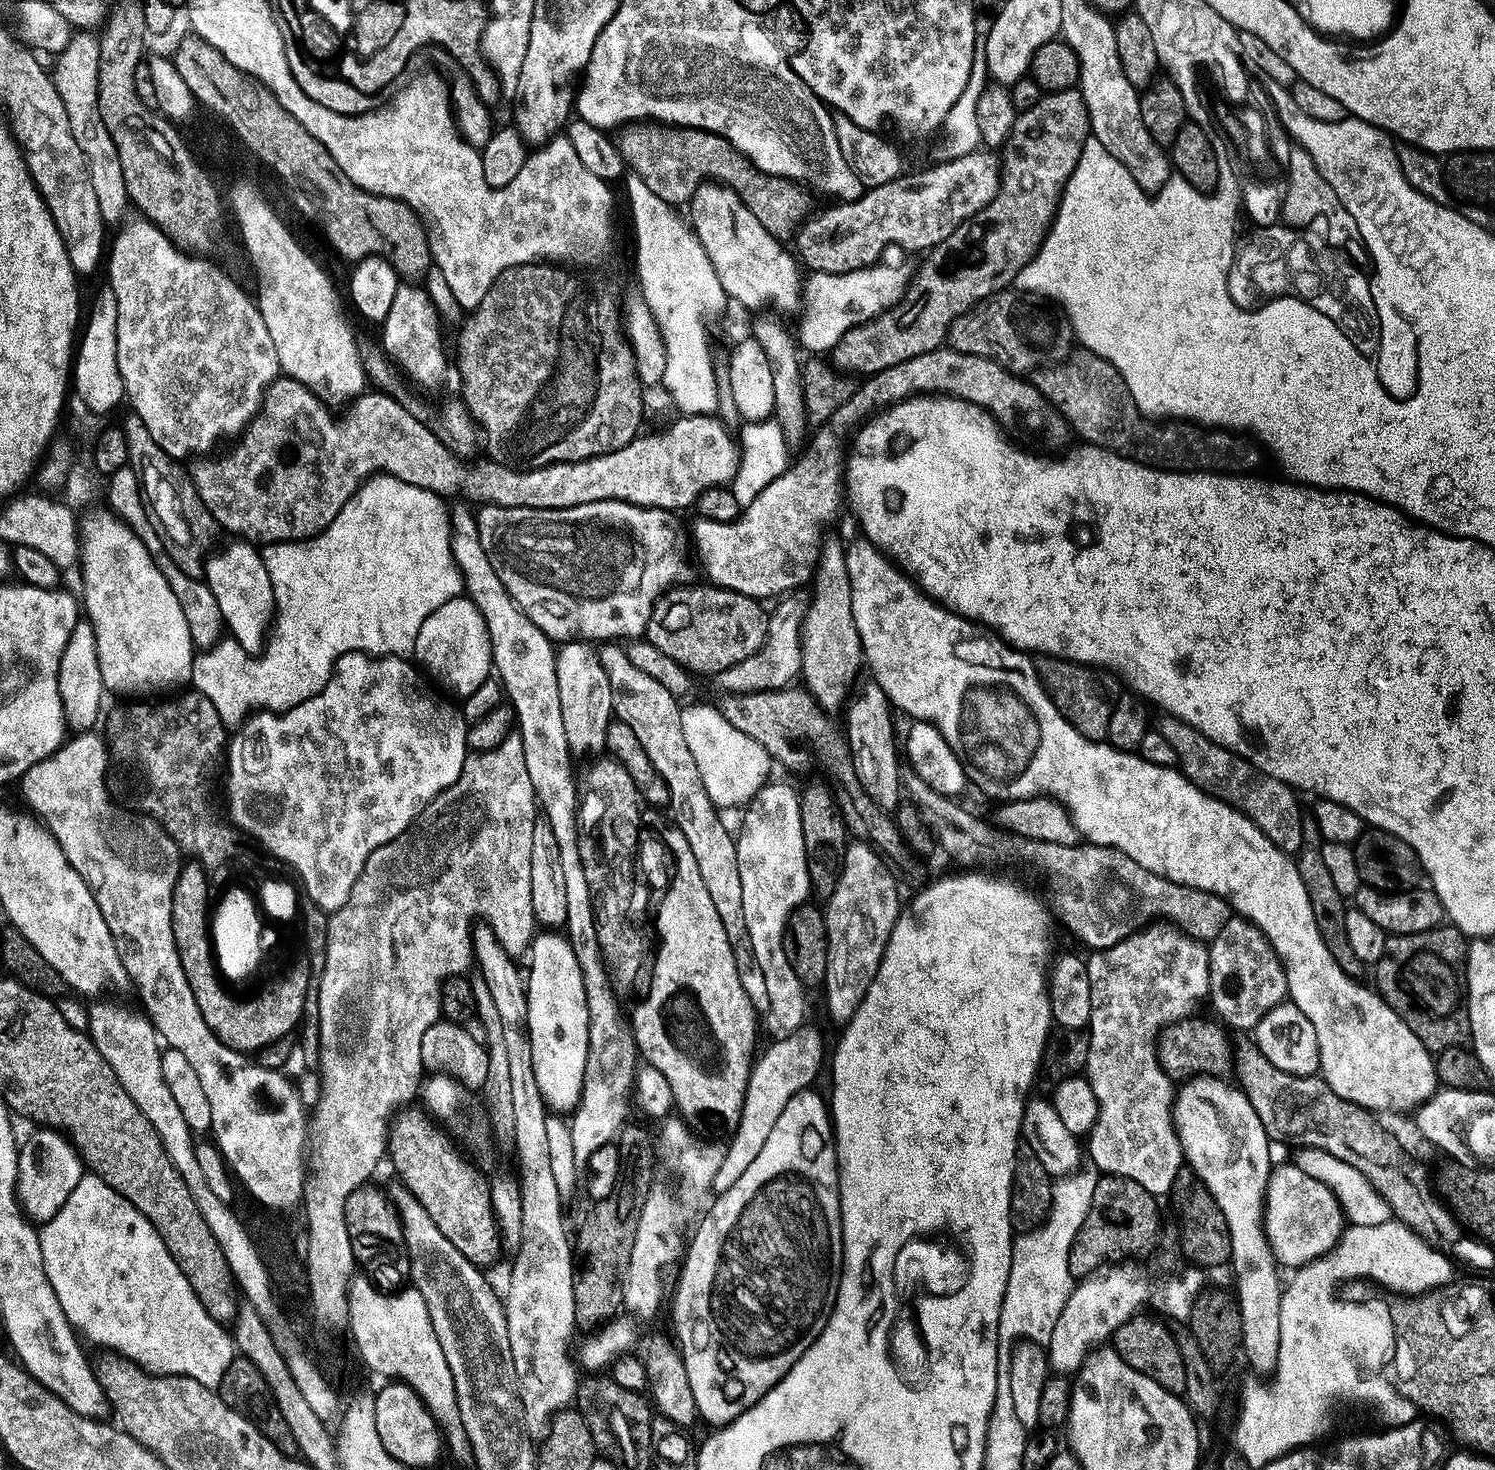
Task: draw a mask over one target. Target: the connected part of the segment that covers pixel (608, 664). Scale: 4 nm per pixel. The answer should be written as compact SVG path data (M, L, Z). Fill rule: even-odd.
M608 642L599 647L598 658L612 688L613 715L630 726L645 747L650 762L665 779L670 790L668 810L671 810L673 825L682 830L690 844L702 882L713 899L714 908L726 929L726 938L733 948L751 947L749 931L742 903L742 880L739 877L735 837L720 820L719 811L706 794L705 780L700 776L696 761L688 748L682 729L681 705L673 694L658 680L639 670L630 662L625 649L617 643Z

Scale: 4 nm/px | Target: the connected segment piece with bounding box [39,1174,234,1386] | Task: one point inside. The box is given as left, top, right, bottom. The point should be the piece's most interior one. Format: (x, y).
(112, 1273)

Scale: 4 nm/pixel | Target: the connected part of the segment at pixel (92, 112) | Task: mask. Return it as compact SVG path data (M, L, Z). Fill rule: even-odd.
M88 30L77 31L64 52L55 57L54 62L56 89L62 98L62 106L66 106L70 130L73 131L74 138L88 163L90 182L94 182L94 194L98 197L98 210L102 210L105 225L119 225L125 219L124 211L130 208L130 201L122 162L118 158L118 146L114 146L114 138L110 138L110 130L106 130L106 122L102 122L102 114L98 110L97 37Z

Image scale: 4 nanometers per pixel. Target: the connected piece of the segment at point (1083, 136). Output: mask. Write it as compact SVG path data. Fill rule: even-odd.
M1067 88L1061 92L1050 92L1041 95L1041 100L1036 100L1028 109L1021 111L1017 115L1014 126L1010 130L1010 134L1006 138L1004 147L999 153L1000 162L1000 189L996 196L984 209L978 214L974 214L962 226L958 226L958 230L954 230L954 234L950 234L950 238L946 238L942 243L937 244L923 257L924 265L920 269L915 269L914 275L908 281L908 287L904 289L904 295L900 297L897 304L892 305L885 312L881 312L874 320L868 321L867 324L861 324L858 328L851 328L846 334L842 334L842 338L832 348L830 353L830 363L836 372L841 374L859 374L861 377L867 378L873 376L876 372L886 370L890 366L898 366L902 362L906 362L910 358L918 358L918 354L926 354L930 350L941 347L948 339L948 327L954 323L962 314L969 312L975 304L979 304L981 300L988 296L993 296L996 292L1005 291L1015 281L1016 275L1024 269L1035 256L1036 251L1040 248L1040 243L1048 234L1048 229L1052 226L1052 219L1056 217L1056 209L1060 207L1060 197L1064 194L1064 186L1067 184L1072 172L1078 166L1078 158L1080 157L1080 149L1089 140L1092 127L1090 126L1090 118L1086 110L1086 102L1082 98L1082 94L1076 88Z

